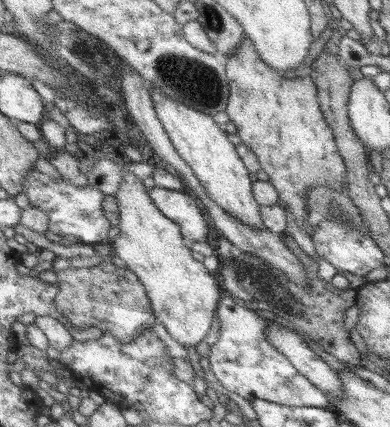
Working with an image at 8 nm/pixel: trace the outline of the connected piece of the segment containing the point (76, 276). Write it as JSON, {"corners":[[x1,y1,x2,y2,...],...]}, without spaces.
{"corners":[[106,261,98,266,70,266,54,272,61,291,57,299,58,311,66,315,80,331,90,327,100,328,104,333,112,333,118,341,128,344,138,340,159,322,144,283,128,267]]}

